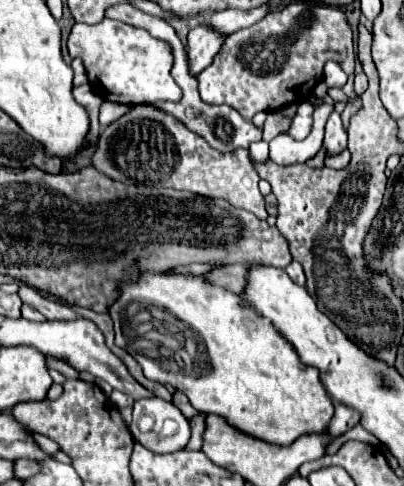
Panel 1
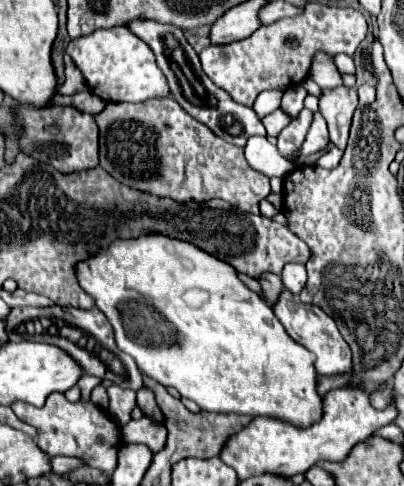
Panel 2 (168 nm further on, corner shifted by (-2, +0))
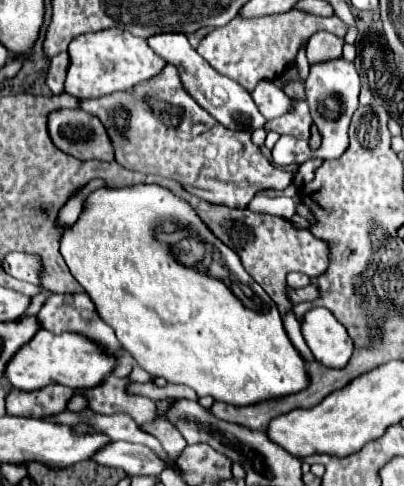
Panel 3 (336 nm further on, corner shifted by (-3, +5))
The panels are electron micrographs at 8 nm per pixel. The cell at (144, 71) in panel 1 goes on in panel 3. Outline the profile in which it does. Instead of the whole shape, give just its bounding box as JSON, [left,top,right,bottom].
[64,31,166,99]

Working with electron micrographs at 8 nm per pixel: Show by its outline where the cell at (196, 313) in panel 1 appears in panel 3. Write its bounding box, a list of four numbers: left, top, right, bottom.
[60,183,308,405]

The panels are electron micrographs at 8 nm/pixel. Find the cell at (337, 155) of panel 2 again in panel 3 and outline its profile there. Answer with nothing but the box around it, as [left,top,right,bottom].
[294,159,322,187]

